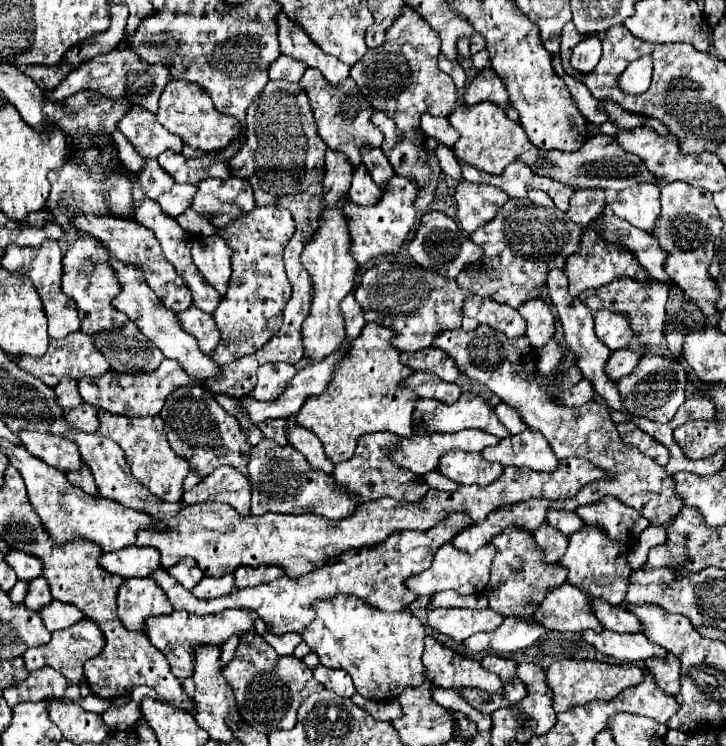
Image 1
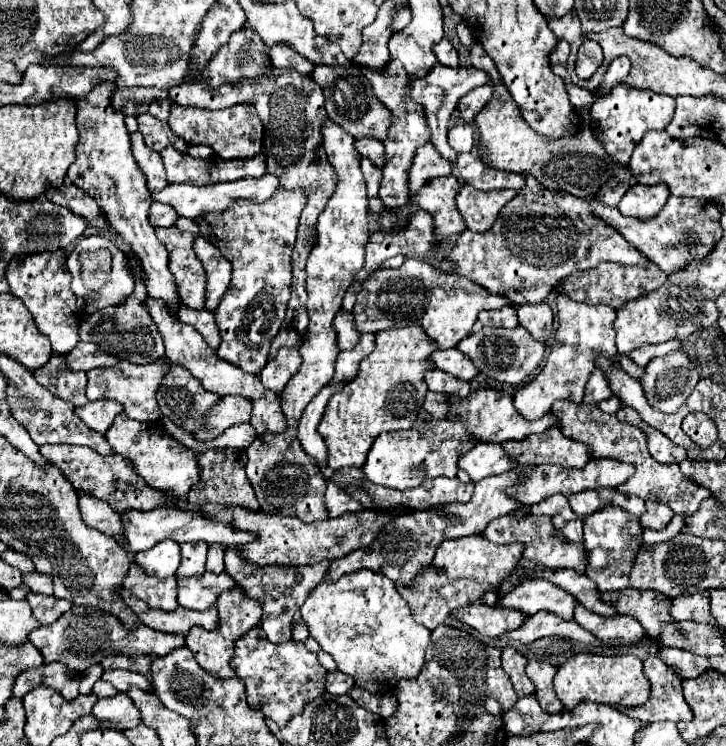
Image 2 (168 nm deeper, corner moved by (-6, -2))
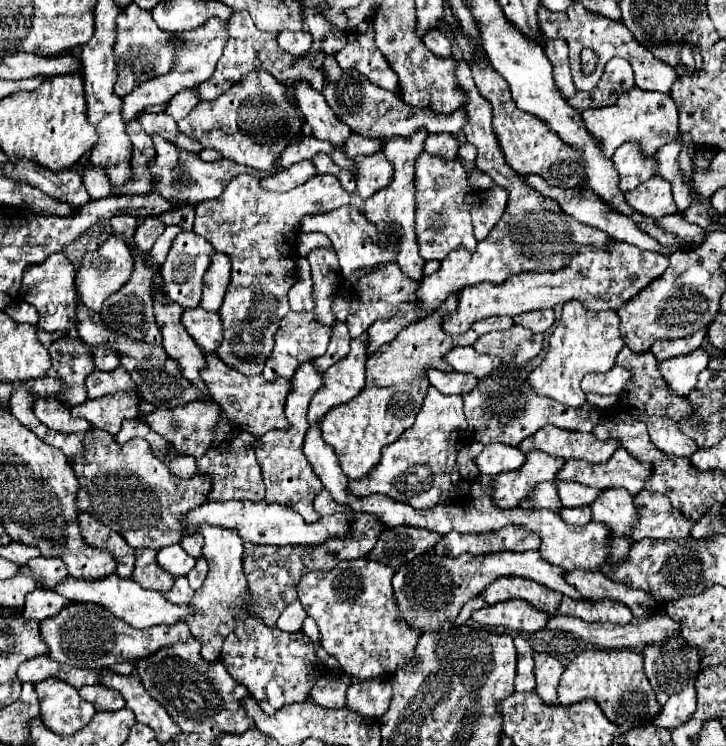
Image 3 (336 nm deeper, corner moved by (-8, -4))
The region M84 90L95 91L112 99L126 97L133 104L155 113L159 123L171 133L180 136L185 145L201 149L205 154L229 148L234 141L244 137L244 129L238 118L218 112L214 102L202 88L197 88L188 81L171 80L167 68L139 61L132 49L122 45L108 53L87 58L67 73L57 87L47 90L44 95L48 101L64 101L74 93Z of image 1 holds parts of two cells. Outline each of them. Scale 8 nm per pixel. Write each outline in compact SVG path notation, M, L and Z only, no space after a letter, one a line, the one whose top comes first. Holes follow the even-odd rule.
M119 45L117 49L108 53L99 53L96 57L87 58L86 61L75 66L75 69L67 73L57 87L47 90L44 95L48 101L64 101L74 93L89 90L112 99L126 97L126 100L133 104L141 105L150 113L156 113L162 90L170 81L171 77L167 72L167 68L163 68L160 64L147 65L147 63L139 61L138 56L135 56L132 49Z
M171 80L166 85L162 90L155 115L159 123L171 133L180 136L185 145L201 149L205 154L229 148L234 141L244 137L244 129L238 118L218 112L214 102L202 88L197 88L195 84L184 80Z

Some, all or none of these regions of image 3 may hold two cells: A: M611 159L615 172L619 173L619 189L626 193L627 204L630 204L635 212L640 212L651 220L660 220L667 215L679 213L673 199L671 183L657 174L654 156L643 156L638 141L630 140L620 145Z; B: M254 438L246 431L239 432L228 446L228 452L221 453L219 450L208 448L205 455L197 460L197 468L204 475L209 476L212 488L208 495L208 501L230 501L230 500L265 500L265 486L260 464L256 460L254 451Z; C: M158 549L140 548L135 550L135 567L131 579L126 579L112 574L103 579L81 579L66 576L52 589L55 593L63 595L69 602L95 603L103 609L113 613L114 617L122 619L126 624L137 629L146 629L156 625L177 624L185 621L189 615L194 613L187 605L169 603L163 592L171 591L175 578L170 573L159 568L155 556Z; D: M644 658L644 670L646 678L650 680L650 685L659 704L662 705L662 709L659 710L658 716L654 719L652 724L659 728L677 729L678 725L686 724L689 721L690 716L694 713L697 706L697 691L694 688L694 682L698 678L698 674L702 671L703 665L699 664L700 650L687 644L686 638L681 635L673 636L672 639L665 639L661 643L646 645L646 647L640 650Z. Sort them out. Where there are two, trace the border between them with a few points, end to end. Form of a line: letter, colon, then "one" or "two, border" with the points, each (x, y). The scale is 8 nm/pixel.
A: two, border (656, 174), (648, 179), (644, 179), (635, 188), (626, 193)
B: one
C: two, border (131, 577), (144, 588), (162, 592)
D: one

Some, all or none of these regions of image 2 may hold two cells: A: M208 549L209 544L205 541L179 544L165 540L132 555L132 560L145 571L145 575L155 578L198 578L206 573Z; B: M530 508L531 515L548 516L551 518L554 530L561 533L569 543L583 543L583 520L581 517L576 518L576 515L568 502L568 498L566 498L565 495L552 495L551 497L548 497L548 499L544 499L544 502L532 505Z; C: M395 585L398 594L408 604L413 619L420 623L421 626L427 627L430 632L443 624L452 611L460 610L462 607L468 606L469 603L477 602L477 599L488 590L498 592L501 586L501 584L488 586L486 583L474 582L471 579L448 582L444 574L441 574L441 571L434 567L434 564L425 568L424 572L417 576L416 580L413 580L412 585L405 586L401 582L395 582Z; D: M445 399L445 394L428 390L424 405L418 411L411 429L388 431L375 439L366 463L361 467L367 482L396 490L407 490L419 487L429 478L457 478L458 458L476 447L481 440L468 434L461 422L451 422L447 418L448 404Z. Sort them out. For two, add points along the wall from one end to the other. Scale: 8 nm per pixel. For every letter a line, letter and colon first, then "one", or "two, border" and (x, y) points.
A: two, border (181, 544), (180, 561), (175, 570), (175, 575)
B: two, border (551, 518), (555, 515), (559, 515), (565, 520), (577, 518)
C: one
D: one

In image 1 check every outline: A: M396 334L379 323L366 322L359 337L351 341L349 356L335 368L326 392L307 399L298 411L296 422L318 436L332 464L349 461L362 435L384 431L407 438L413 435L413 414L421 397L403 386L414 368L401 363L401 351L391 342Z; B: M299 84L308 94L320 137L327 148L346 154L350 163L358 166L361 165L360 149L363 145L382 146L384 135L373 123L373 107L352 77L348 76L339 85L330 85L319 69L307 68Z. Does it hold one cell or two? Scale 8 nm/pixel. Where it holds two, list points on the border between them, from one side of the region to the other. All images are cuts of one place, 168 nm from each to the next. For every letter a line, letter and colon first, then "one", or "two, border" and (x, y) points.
A: one
B: one

